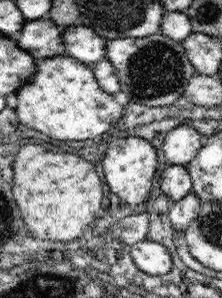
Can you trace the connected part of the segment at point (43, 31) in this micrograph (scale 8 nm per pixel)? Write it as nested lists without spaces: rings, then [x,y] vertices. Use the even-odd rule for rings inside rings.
[[[38,19],[24,24],[18,46],[30,52],[34,58],[48,58],[48,56],[62,56],[64,44],[60,44],[62,28],[50,19]]]

